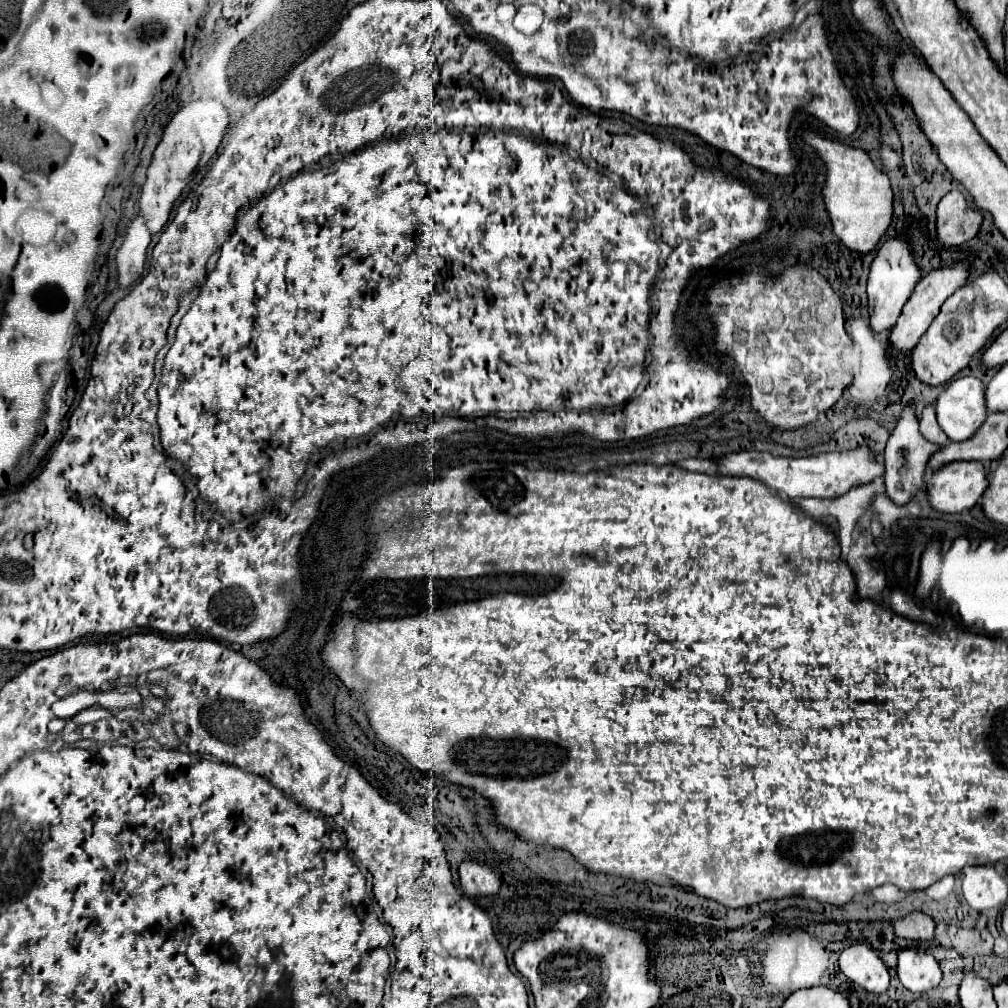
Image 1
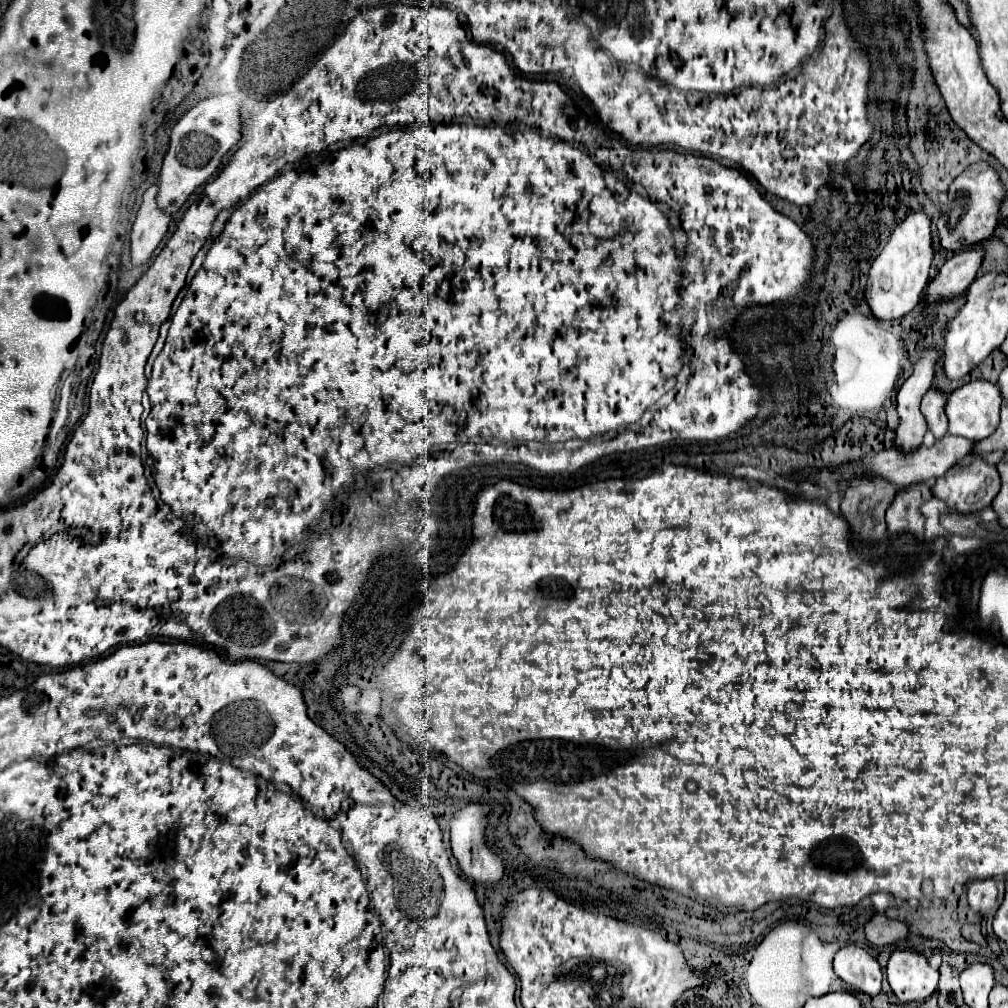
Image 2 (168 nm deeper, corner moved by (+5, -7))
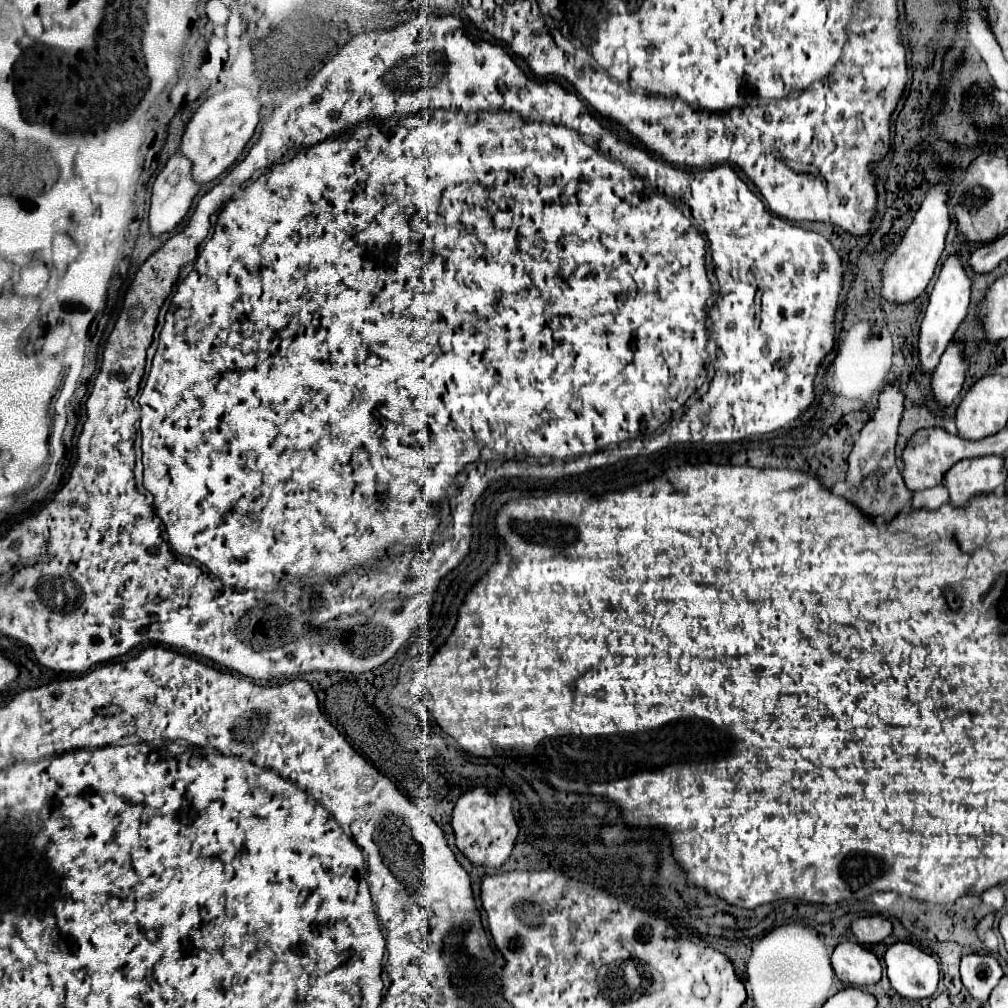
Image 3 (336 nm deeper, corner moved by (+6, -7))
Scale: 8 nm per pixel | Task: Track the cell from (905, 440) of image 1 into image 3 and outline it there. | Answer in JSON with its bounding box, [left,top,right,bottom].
[920,254,972,372]

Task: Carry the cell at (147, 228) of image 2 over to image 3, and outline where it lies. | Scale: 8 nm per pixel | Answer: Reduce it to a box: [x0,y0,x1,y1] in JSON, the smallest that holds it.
[150,152,200,236]

